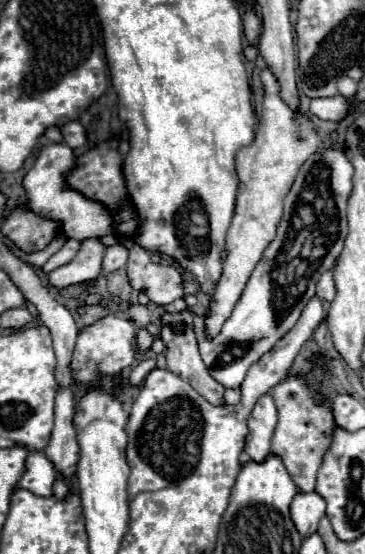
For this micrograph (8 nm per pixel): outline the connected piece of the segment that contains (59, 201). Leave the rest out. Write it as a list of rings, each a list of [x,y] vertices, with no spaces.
[[[57,142],[57,144],[47,144],[33,168],[27,172],[27,176],[23,178],[23,184],[25,184],[25,190],[27,190],[27,200],[29,200],[29,208],[45,218],[53,218],[53,220],[61,220],[63,222],[63,232],[69,236],[69,238],[75,238],[75,240],[85,240],[85,238],[91,238],[91,236],[107,236],[107,234],[113,234],[115,228],[113,228],[113,220],[111,220],[111,212],[107,212],[107,208],[103,208],[103,204],[99,202],[93,202],[93,200],[87,200],[83,194],[79,192],[73,192],[73,190],[67,190],[67,184],[63,182],[63,174],[67,170],[71,170],[75,164],[75,156],[73,156],[73,150],[65,144],[65,142]]]

